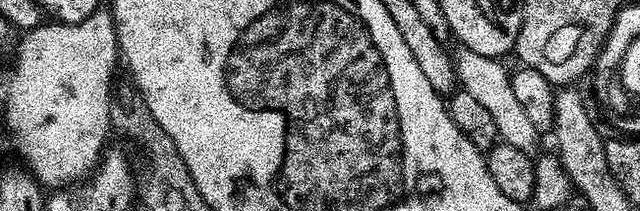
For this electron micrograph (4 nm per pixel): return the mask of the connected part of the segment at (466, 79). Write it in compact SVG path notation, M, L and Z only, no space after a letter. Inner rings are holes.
M463 47L457 48L457 50L457 53L454 53L454 64L459 88L463 92L474 95L474 99L478 99L478 103L482 107L486 107L486 111L490 111L490 116L494 119L496 136L503 144L516 147L518 151L523 153L531 154L532 148L536 145L538 130L534 127L534 123L530 123L526 111L522 111L522 107L514 95L509 70L504 70L500 66L503 64L495 57L478 55Z

